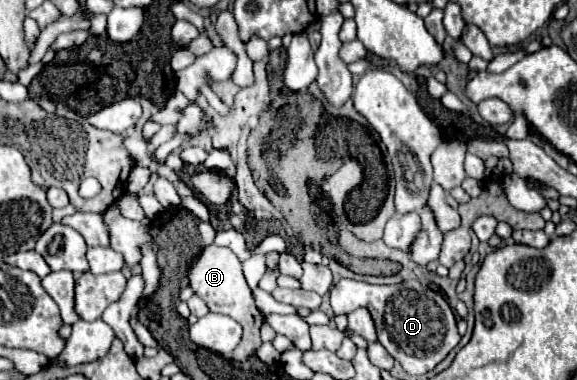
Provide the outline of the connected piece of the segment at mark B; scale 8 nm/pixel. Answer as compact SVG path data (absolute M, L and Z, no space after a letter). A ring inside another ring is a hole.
M209 245L199 255L197 263L189 269L189 285L193 287L195 295L199 295L207 303L211 313L229 315L231 319L235 319L243 327L243 339L237 345L237 349L233 351L233 359L235 361L245 361L247 357L251 357L261 347L259 327L263 325L265 317L255 305L253 293L251 293L249 285L245 281L245 275L243 275L243 269L241 269L241 261L237 259L237 255L233 251L229 251L227 247Z

